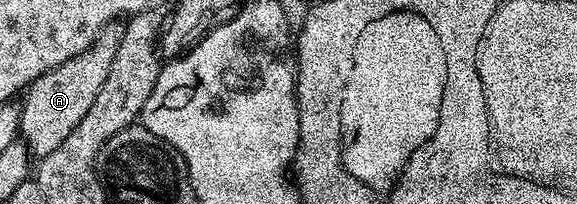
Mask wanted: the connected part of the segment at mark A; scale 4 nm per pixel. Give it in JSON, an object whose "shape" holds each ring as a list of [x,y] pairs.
{"shape":[[[113,26],[106,28],[92,46],[83,50],[83,54],[72,56],[70,60],[55,66],[50,72],[43,73],[39,79],[34,80],[29,85],[24,93],[24,96],[26,95],[25,104],[20,105],[21,126],[19,136],[34,157],[40,158],[51,154],[51,150],[60,146],[63,138],[67,138],[67,134],[71,134],[71,130],[75,130],[75,126],[79,126],[79,122],[83,122],[83,114],[87,114],[87,110],[91,110],[91,102],[95,102],[99,90],[103,90],[103,82],[107,82],[107,70],[111,70],[111,62],[115,62],[115,50],[121,41],[121,32],[115,29],[116,27]]]}

